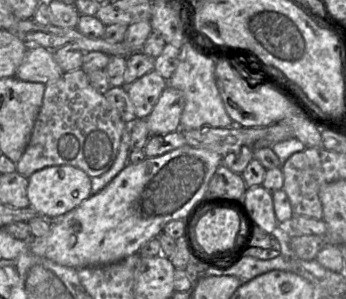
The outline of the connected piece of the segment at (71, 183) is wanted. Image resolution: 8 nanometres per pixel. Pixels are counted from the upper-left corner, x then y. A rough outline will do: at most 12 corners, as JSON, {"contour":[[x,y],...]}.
{"contour":[[70,165],[28,178],[30,206],[52,219],[91,194],[91,178]]}

